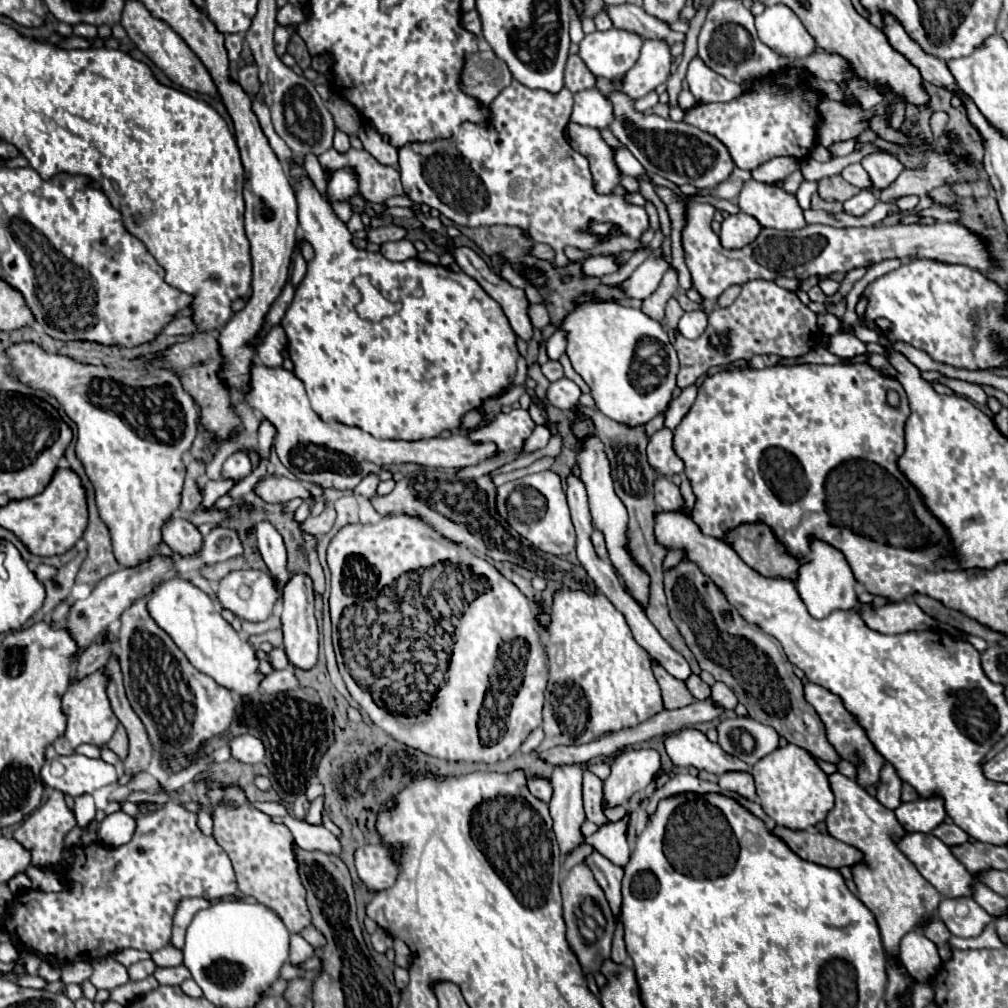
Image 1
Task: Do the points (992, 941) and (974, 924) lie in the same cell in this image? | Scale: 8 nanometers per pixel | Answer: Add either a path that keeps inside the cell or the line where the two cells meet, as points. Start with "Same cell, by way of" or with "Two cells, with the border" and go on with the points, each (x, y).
Two cells, with the border (951, 935), (959, 936), (960, 938), (975, 938), (976, 936), (982, 934), (982, 932), (991, 923), (993, 923)

